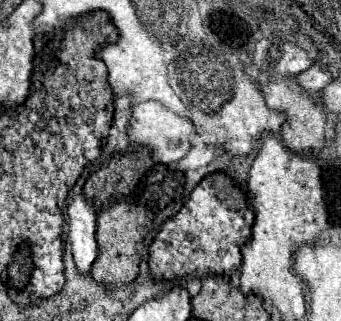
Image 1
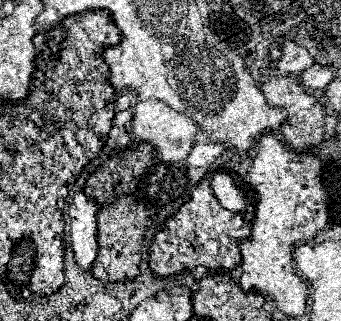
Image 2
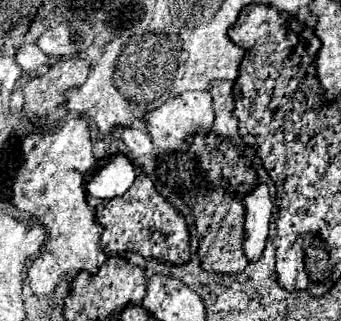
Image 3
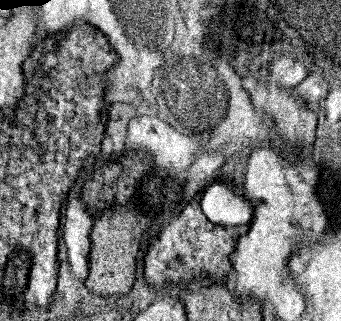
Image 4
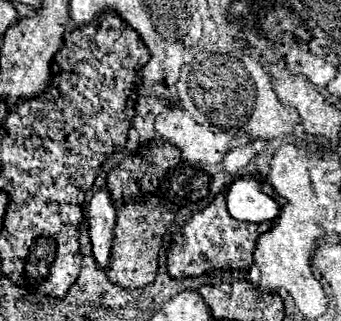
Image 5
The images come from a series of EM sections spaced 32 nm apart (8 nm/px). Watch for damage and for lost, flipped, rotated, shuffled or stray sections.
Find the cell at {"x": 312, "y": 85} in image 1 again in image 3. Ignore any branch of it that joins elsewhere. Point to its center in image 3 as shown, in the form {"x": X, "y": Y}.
{"x": 30, "y": 58}

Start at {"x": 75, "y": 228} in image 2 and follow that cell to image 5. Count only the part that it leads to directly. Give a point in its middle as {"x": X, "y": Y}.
{"x": 103, "y": 215}

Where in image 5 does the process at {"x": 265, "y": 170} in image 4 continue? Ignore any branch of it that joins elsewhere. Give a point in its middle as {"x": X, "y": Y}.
{"x": 312, "y": 181}

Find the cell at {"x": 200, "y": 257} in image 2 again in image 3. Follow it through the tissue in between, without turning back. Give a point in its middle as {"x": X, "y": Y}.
{"x": 142, "y": 222}

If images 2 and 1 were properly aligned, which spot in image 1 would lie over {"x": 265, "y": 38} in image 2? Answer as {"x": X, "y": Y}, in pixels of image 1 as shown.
{"x": 265, "y": 38}

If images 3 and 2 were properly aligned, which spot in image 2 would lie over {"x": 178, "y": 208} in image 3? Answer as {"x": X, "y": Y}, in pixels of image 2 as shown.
{"x": 164, "y": 215}

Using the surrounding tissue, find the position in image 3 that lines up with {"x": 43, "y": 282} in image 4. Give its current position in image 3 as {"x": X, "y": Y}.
{"x": 289, "y": 261}

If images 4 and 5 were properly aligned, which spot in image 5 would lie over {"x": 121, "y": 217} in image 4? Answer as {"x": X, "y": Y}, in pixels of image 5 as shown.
{"x": 144, "y": 213}

